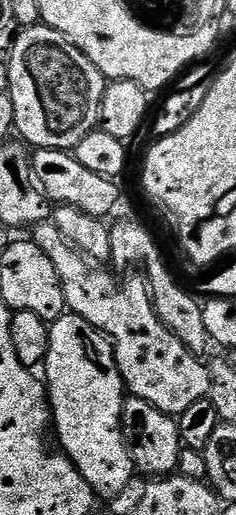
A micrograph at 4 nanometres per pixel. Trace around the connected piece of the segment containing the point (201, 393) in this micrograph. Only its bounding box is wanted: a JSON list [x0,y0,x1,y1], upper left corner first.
[32,221,209,417]

